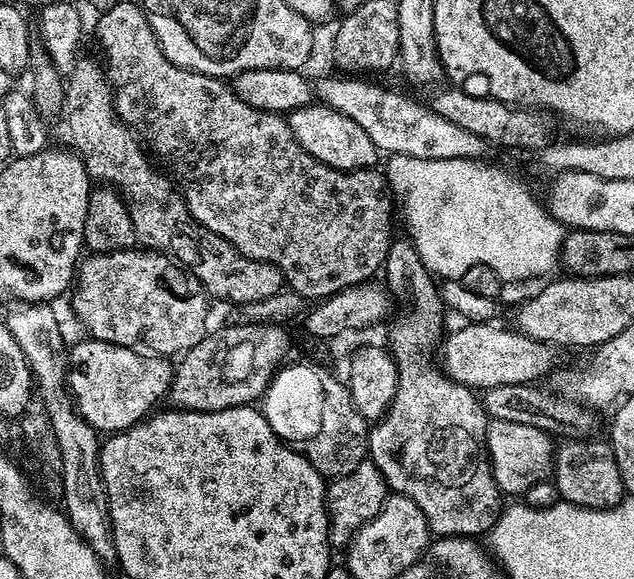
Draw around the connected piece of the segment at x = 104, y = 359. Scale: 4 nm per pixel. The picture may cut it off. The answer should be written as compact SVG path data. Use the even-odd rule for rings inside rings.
M85 339L69 349L70 369L66 383L74 407L99 434L125 432L147 419L155 411L154 403L167 395L175 365L164 356L142 356L112 342Z

